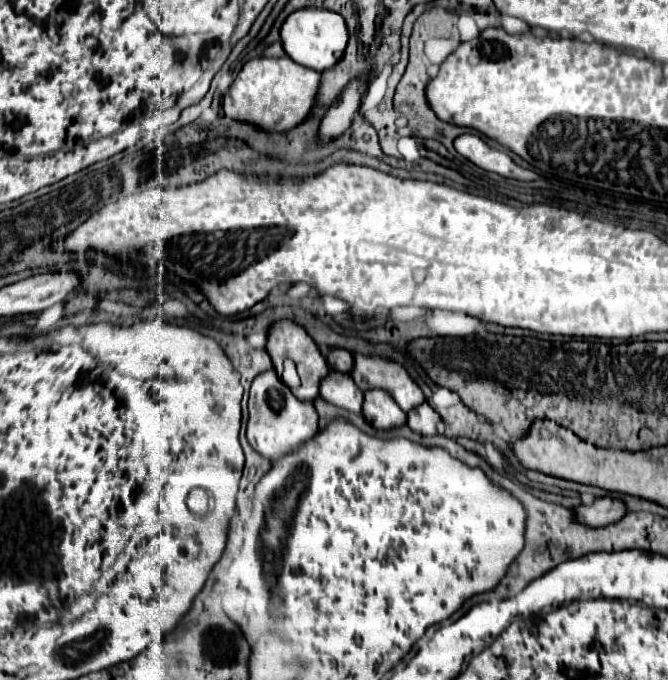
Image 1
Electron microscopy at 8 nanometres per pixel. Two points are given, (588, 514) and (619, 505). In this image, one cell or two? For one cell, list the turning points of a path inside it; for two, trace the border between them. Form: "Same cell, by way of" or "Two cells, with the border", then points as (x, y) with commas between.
Same cell, by way of (606, 517)

